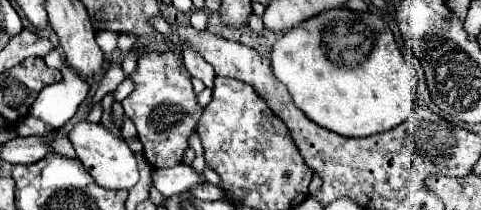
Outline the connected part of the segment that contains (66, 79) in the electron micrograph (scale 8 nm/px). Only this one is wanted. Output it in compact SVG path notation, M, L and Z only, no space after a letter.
M57 49L49 52L44 61L48 67L56 68L63 73L59 83L43 87L35 103L31 105L31 115L49 123L53 129L61 129L89 97L89 83L64 65Z

